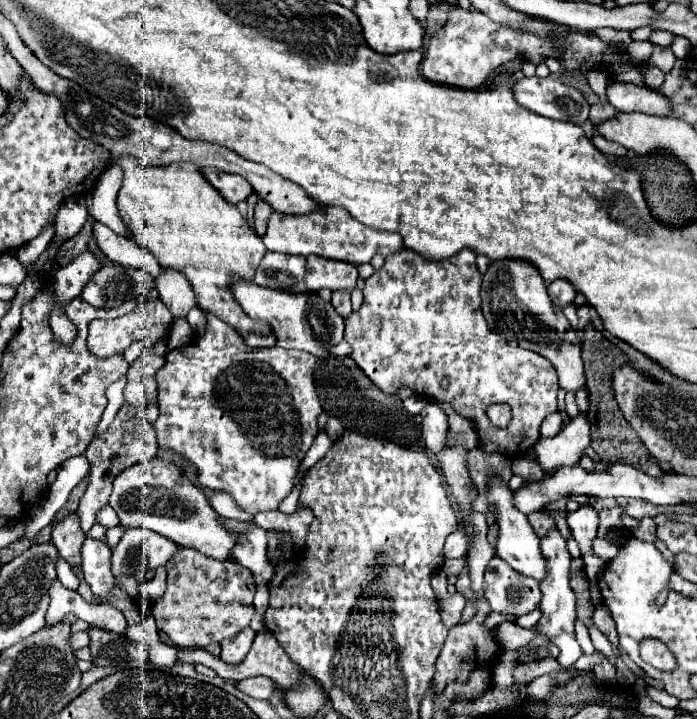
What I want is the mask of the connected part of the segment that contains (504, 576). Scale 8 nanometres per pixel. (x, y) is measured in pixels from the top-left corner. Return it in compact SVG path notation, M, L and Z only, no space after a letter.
M492 557L484 569L484 595L500 613L524 615L540 605L538 581L512 571L500 557Z

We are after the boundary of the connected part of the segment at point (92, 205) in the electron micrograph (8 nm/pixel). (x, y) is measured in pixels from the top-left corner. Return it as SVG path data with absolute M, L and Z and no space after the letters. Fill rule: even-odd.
M112 163L100 175L100 181L92 189L92 193L86 195L86 203L88 203L88 213L94 215L96 221L104 223L118 235L126 235L126 229L122 221L118 219L118 207L116 207L120 185L122 185L122 167Z

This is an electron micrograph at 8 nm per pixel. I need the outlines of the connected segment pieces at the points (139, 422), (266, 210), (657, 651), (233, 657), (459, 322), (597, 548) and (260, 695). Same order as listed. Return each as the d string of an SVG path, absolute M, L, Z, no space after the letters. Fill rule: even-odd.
M122 405L118 413L120 415L116 415L116 421L110 425L108 433L94 437L90 441L88 449L84 451L84 457L90 463L90 481L88 481L86 493L80 499L80 507L78 507L78 517L80 517L80 525L84 529L84 533L88 533L90 527L96 523L98 509L108 503L116 475L122 473L126 467L138 463L138 461L152 459L158 451L156 431L153 424L142 419L138 415L138 409L134 409L132 405ZM114 439L120 439L120 441L114 441Z
M258 201L258 203L256 203L256 209L254 209L254 231L256 231L258 237L264 235L268 217L270 217L272 213L274 213L274 211L272 211L272 207L270 207L268 203L264 203L264 201Z
M654 639L642 641L642 645L640 645L640 655L642 655L642 659L644 659L646 663L650 663L650 665L662 669L662 671L670 671L670 669L676 667L674 655L672 655L670 649L668 649L664 643L660 643L660 641L654 641Z
M244 627L236 637L224 639L222 645L222 661L226 663L240 663L248 655L248 649L252 647L254 641L254 631L250 627Z
M408 249L388 255L384 267L366 279L364 303L360 311L346 317L344 337L352 345L350 357L378 389L394 395L402 385L408 385L420 397L450 403L454 411L474 423L484 451L516 459L524 457L528 449L534 447L540 439L540 423L546 415L558 409L558 375L546 357L522 347L510 347L504 337L488 329L480 307L482 275L474 261L476 253L468 253L468 249L452 257L452 261L424 261L424 257ZM442 379L448 379L448 389L440 387ZM492 403L510 405L512 419L508 427L500 429L490 423L486 409Z
M596 537L592 541L590 553L596 555L596 557L600 557L600 559L604 559L604 561L610 561L618 553L618 549L620 549L620 545L614 545L608 539L604 539L604 537Z
M248 677L244 681L236 681L234 685L254 699L268 699L274 693L274 683L268 681L268 677Z

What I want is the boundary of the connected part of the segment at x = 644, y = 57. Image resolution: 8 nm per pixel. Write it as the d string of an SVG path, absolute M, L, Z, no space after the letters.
M634 41L634 43L630 43L628 47L626 47L626 51L628 51L628 55L630 57L634 57L636 61L648 61L650 59L650 55L652 55L652 45L648 43L648 41Z

